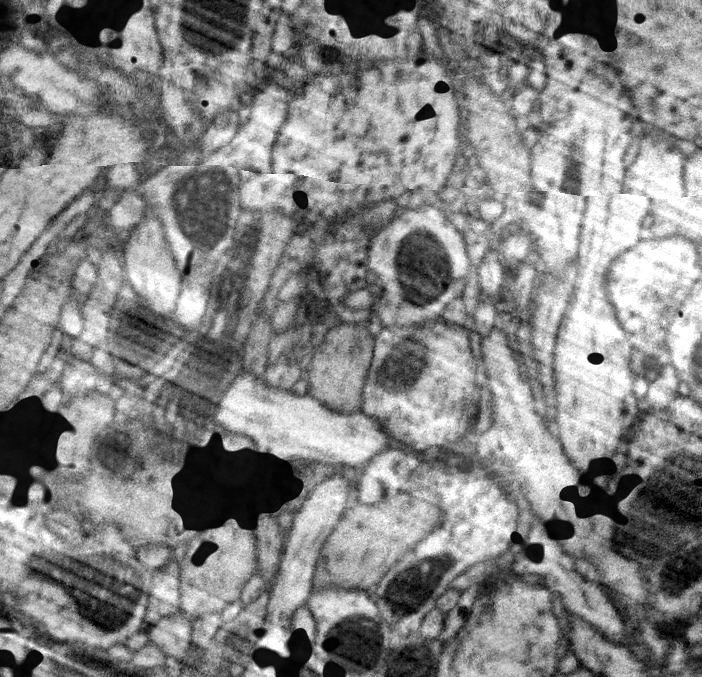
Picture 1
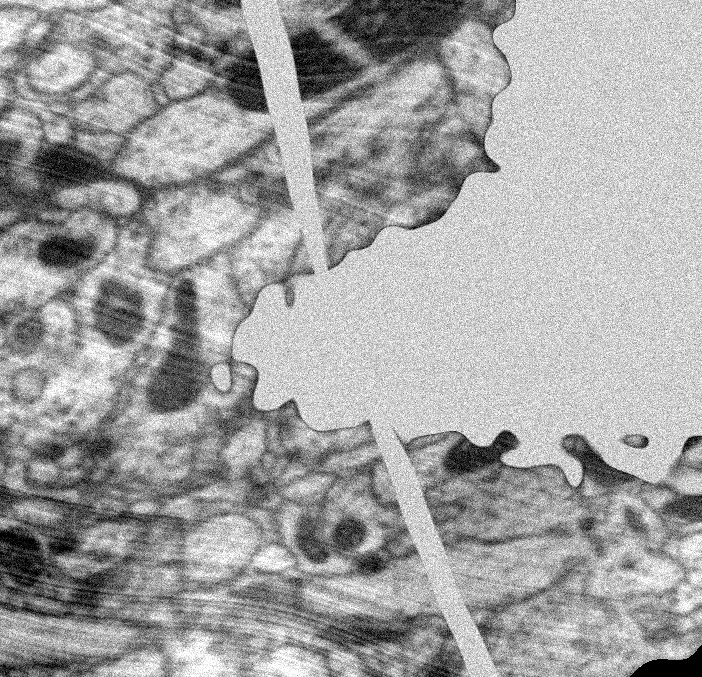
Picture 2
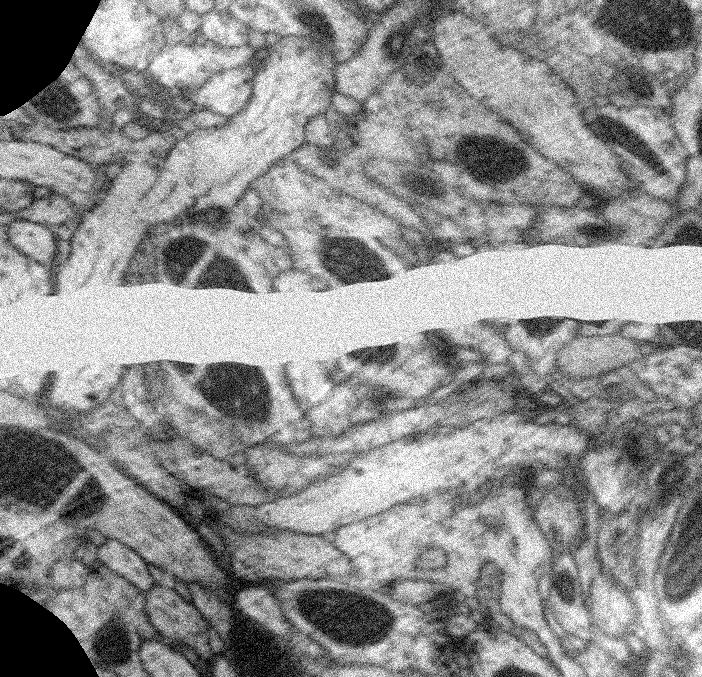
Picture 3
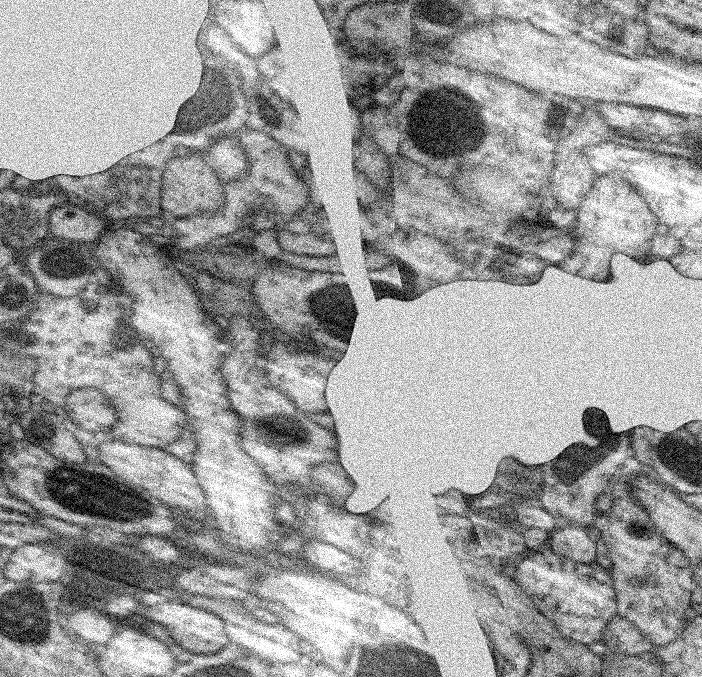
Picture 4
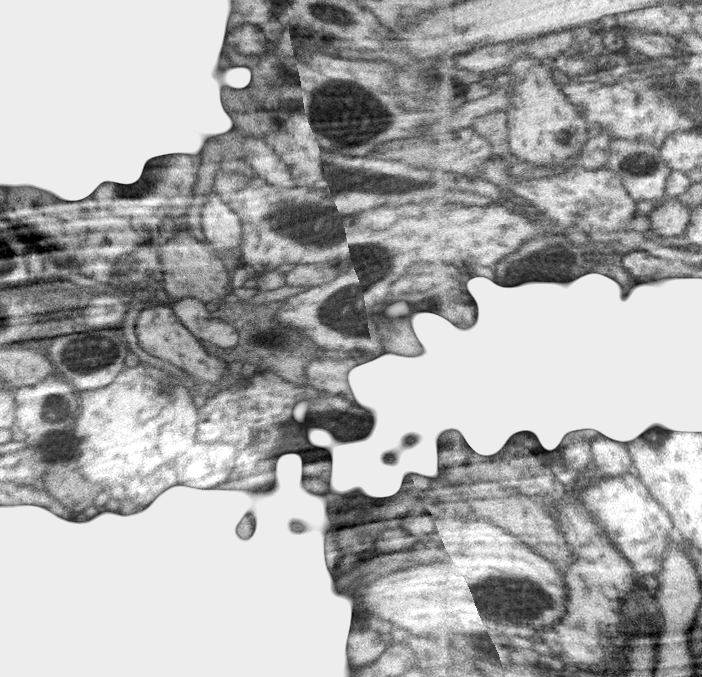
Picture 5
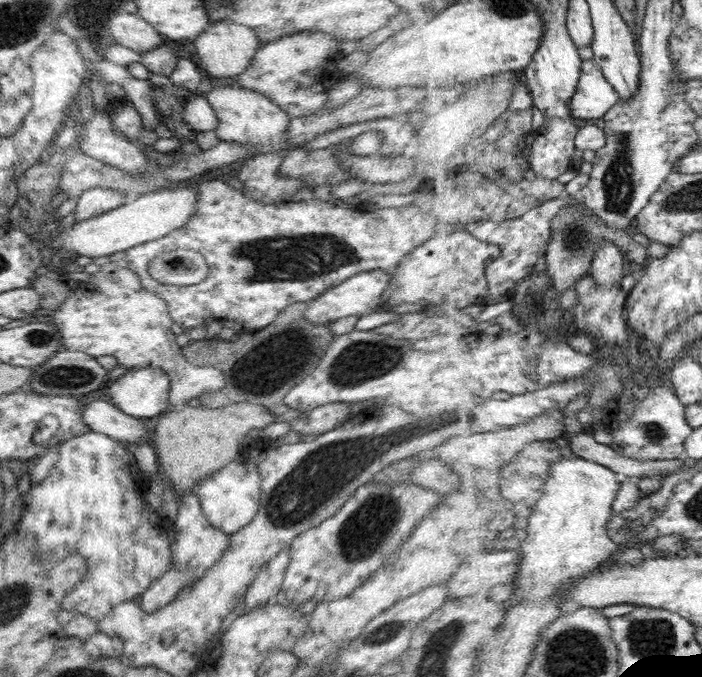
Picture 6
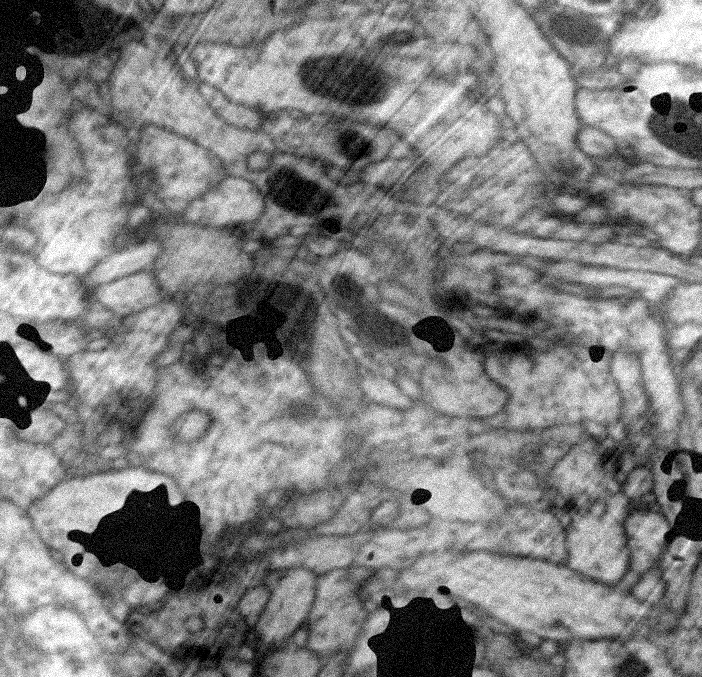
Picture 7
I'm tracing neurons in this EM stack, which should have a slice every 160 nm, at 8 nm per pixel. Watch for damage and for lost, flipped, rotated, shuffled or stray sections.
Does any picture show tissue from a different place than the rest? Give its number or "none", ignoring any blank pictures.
1

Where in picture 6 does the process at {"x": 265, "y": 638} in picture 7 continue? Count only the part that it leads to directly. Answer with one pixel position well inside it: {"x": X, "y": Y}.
{"x": 247, "y": 119}

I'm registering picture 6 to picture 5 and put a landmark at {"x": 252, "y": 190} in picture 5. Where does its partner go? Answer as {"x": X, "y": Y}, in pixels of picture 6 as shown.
{"x": 261, "y": 543}

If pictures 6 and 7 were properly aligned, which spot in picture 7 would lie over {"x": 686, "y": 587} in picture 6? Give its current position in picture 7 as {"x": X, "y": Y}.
{"x": 631, "y": 41}

